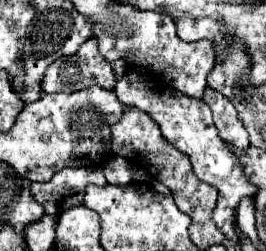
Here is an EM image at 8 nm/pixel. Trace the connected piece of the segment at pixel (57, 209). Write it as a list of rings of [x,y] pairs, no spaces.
[[[65,168],[51,182],[31,184],[31,194],[41,202],[45,214],[61,214],[69,206],[81,204],[87,184],[105,186],[107,180],[101,168]]]

